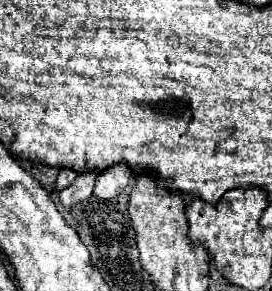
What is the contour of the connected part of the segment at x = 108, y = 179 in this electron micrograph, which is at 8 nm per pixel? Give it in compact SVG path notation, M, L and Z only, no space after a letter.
M116 164L114 168L108 168L108 172L102 172L96 178L92 196L96 200L112 200L130 184L130 178L132 178L132 170L126 164Z

